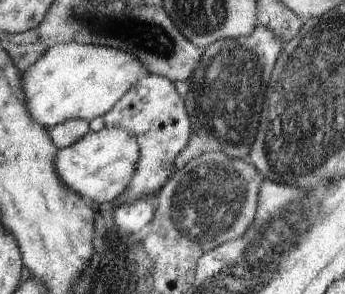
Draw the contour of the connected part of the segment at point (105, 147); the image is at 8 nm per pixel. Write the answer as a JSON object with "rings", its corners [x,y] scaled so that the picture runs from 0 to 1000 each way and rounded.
{"rings":[[[330,432],[322,442],[299,435],[281,449],[258,446],[229,473],[214,493],[180,503],[162,517],[162,588],[174,602],[174,616],[235,673],[264,687],[304,690],[307,684],[330,684],[351,673],[362,656],[365,633],[383,616],[400,544],[406,541],[406,500],[394,466],[371,456],[365,446]]]}

